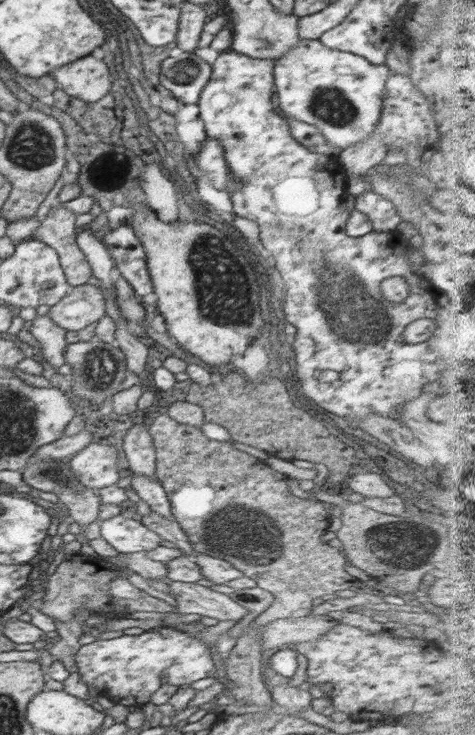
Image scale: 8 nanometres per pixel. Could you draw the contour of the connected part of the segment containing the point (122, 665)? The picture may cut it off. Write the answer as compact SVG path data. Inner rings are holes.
M160 627L140 636L100 638L82 646L75 660L77 672L88 687L102 687L103 694L127 707L150 708L152 694L166 684L184 687L215 676L214 660L206 642L171 627Z

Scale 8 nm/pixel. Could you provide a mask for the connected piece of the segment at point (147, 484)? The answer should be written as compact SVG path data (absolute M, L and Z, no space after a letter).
M136 472L130 478L132 488L151 510L164 518L175 518L171 511L171 501L168 500L167 491L158 479L154 480Z

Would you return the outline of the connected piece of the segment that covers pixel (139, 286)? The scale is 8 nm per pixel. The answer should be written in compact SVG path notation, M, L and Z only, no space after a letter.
M136 237L136 244L109 247L109 252L120 274L138 298L153 292L154 284L146 266L146 252L138 237Z

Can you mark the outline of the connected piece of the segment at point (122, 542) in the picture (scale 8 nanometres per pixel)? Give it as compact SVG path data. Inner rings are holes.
M122 515L103 520L101 537L106 539L119 553L126 555L148 551L159 547L163 538L152 532L142 522L124 518Z

